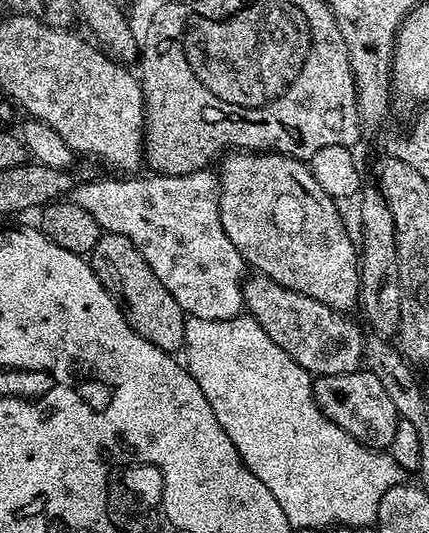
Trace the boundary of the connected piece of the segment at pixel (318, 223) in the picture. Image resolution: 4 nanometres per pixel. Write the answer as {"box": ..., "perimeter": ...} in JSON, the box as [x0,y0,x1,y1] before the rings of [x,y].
{"box":[219,149,360,313],"perimeter":[[[236,149],[229,150],[219,163],[222,229],[226,229],[226,237],[230,237],[244,261],[253,270],[277,281],[284,288],[313,297],[336,311],[346,313],[350,308],[355,308],[360,295],[360,253],[348,233],[337,200],[317,183],[309,166],[303,160],[290,158],[280,152],[245,152]]]}

